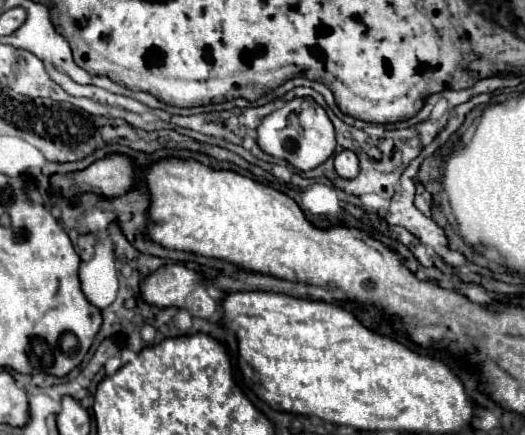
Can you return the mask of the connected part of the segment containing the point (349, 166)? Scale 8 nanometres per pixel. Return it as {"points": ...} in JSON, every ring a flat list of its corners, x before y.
{"points":[[343,150,335,156,335,170,341,178,355,178,359,174,359,160,355,152]]}

